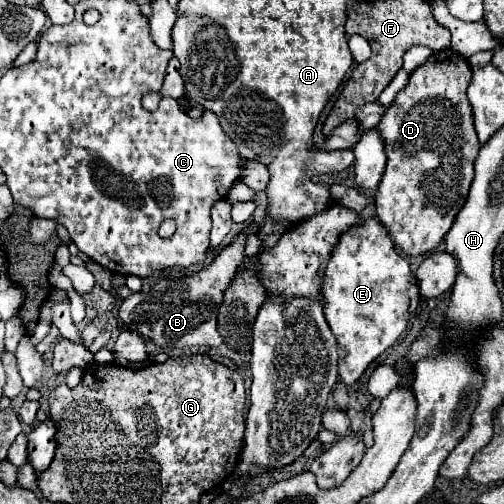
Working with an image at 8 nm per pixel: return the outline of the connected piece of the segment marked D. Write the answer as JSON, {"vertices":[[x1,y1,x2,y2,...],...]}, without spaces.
{"vertices":[[452,49,432,53,432,57,410,75,410,85,404,93,398,93,394,105,386,111,384,119,378,125,388,155,384,177,374,195,374,199,378,199,378,219,388,229,392,241,398,243,406,255,418,257,432,251,444,239,444,235,452,227,456,213,466,203,468,189,474,179,474,159,480,151,472,107,466,97,470,79,472,69,460,53,454,53]]}

